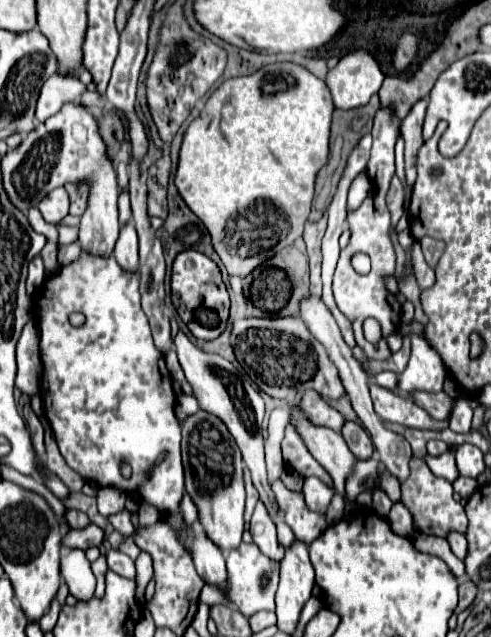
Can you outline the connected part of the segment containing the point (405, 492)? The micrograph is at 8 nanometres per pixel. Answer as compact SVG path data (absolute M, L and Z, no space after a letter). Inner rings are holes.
M411 457L409 469L411 469L409 479L405 479L405 483L401 483L401 501L409 507L413 521L419 525L419 529L423 533L431 533L431 535L439 535L439 537L445 537L451 529L465 533L465 529L467 529L465 509L459 501L453 499L451 483L433 475L429 471L427 463L419 457Z

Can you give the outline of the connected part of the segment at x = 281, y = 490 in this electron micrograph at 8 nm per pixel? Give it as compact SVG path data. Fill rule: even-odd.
M275 481L271 489L279 507L285 512L285 522L293 529L295 537L305 543L317 539L321 531L327 527L325 513L310 511L305 499L301 499L301 491L289 491L281 481Z

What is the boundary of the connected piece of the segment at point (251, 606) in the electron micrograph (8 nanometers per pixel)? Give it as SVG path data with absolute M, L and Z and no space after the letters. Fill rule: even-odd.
M241 543L237 551L229 551L227 555L227 597L245 617L251 617L257 611L275 611L277 583L279 583L279 563L265 557L255 543Z

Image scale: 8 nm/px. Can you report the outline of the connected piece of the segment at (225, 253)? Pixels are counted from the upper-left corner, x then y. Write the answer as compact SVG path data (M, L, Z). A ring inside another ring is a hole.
M271 63L253 75L223 81L207 99L201 115L189 125L179 153L175 185L189 209L209 229L213 247L229 275L247 277L277 255L277 251L303 235L303 225L311 211L317 171L329 159L329 123L333 111L333 97L323 79L297 63ZM239 209L241 219L235 219ZM247 209L261 209L261 215L249 215L247 219L243 217Z

